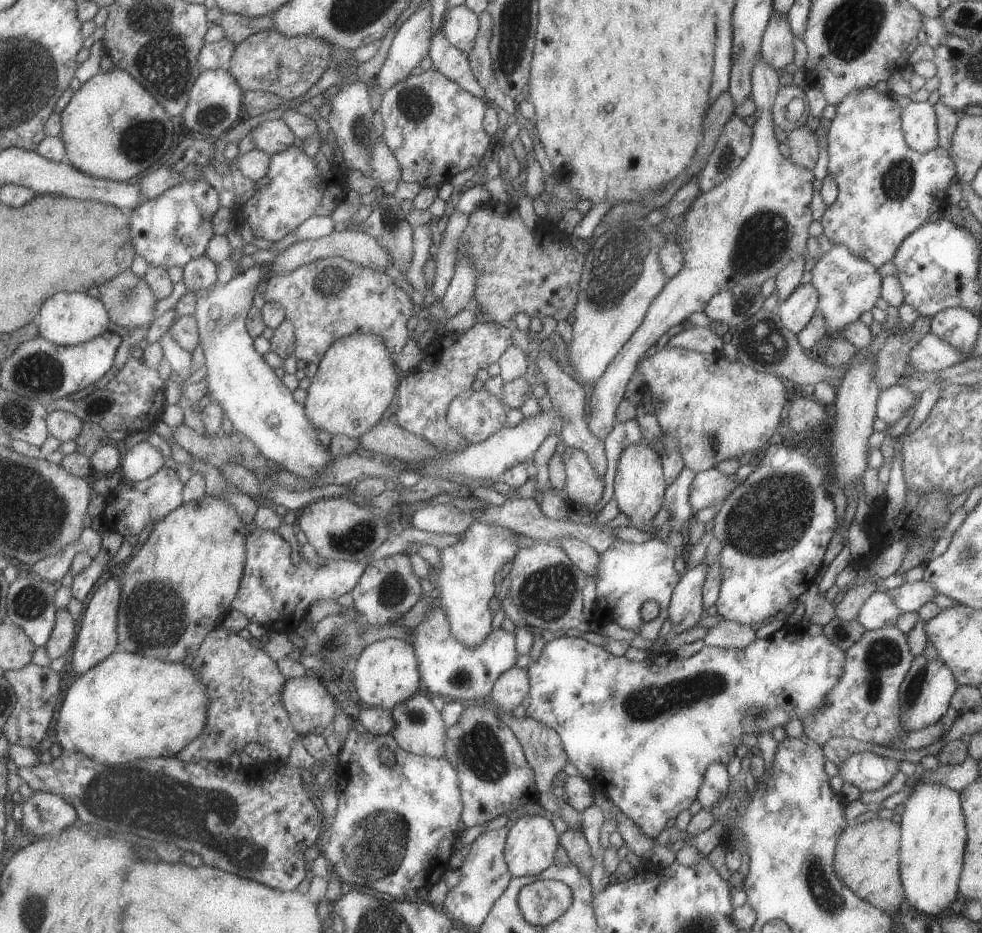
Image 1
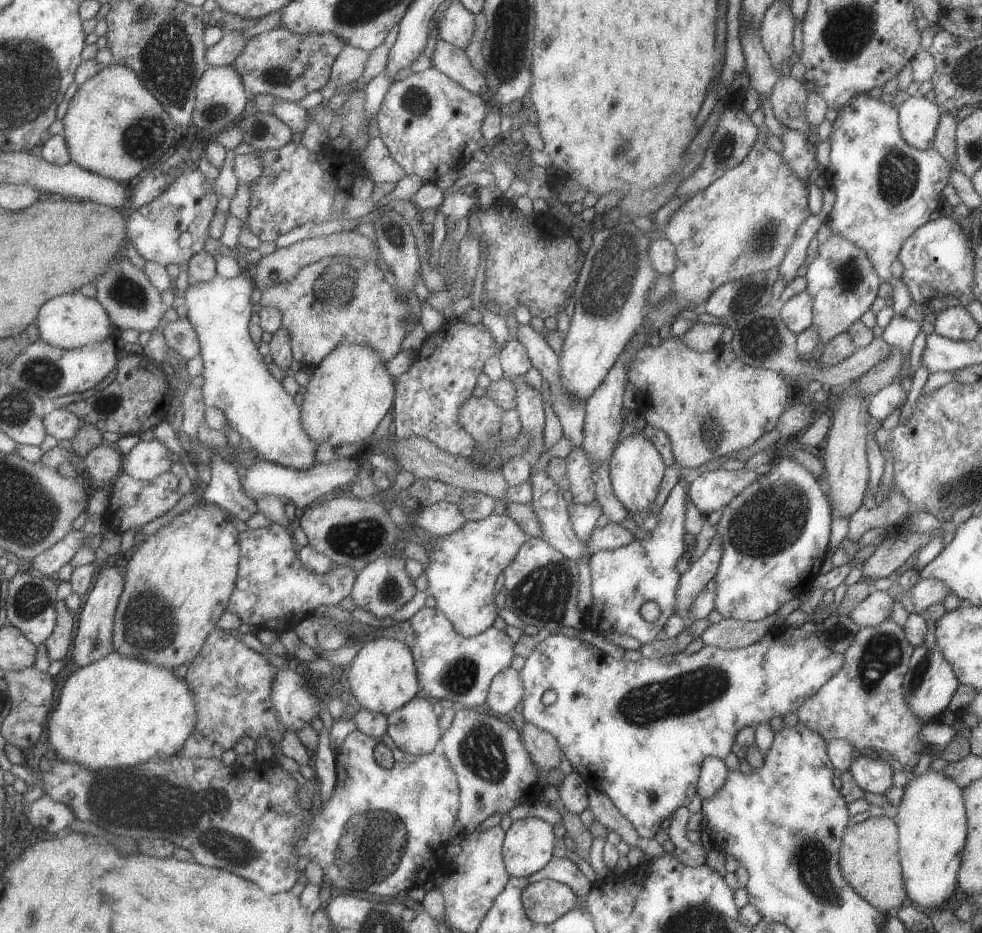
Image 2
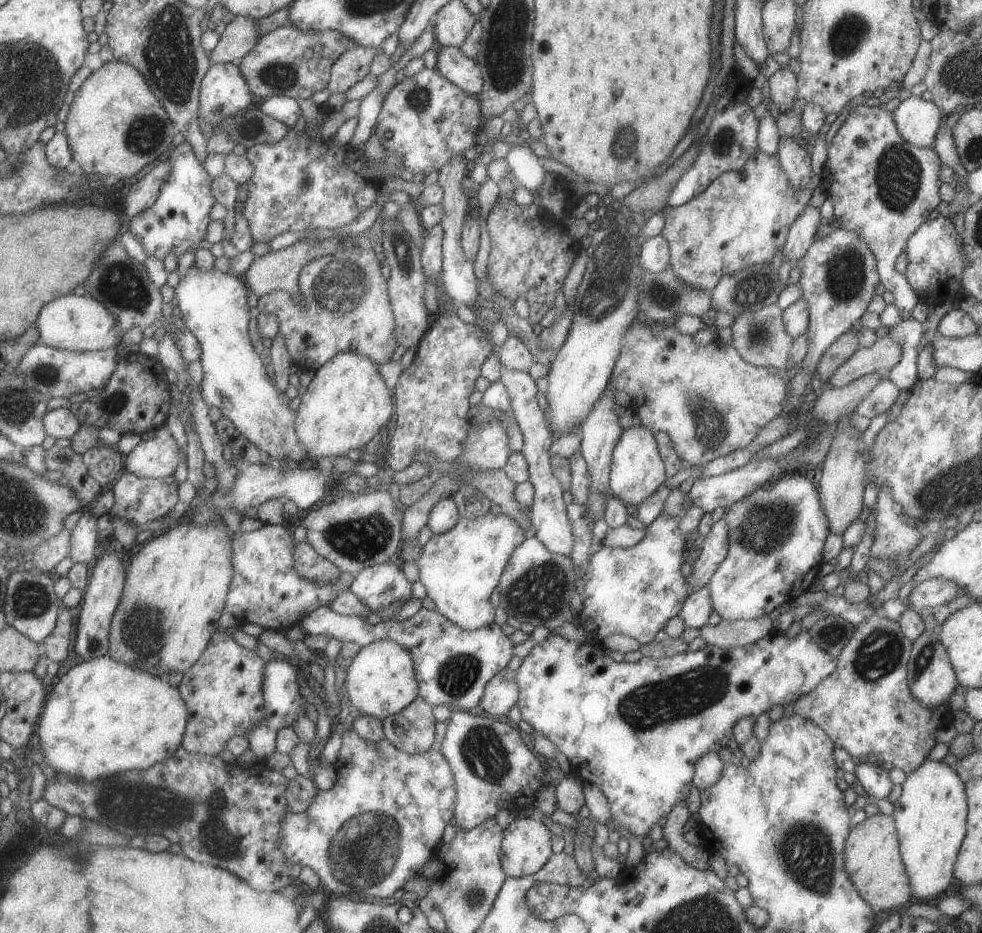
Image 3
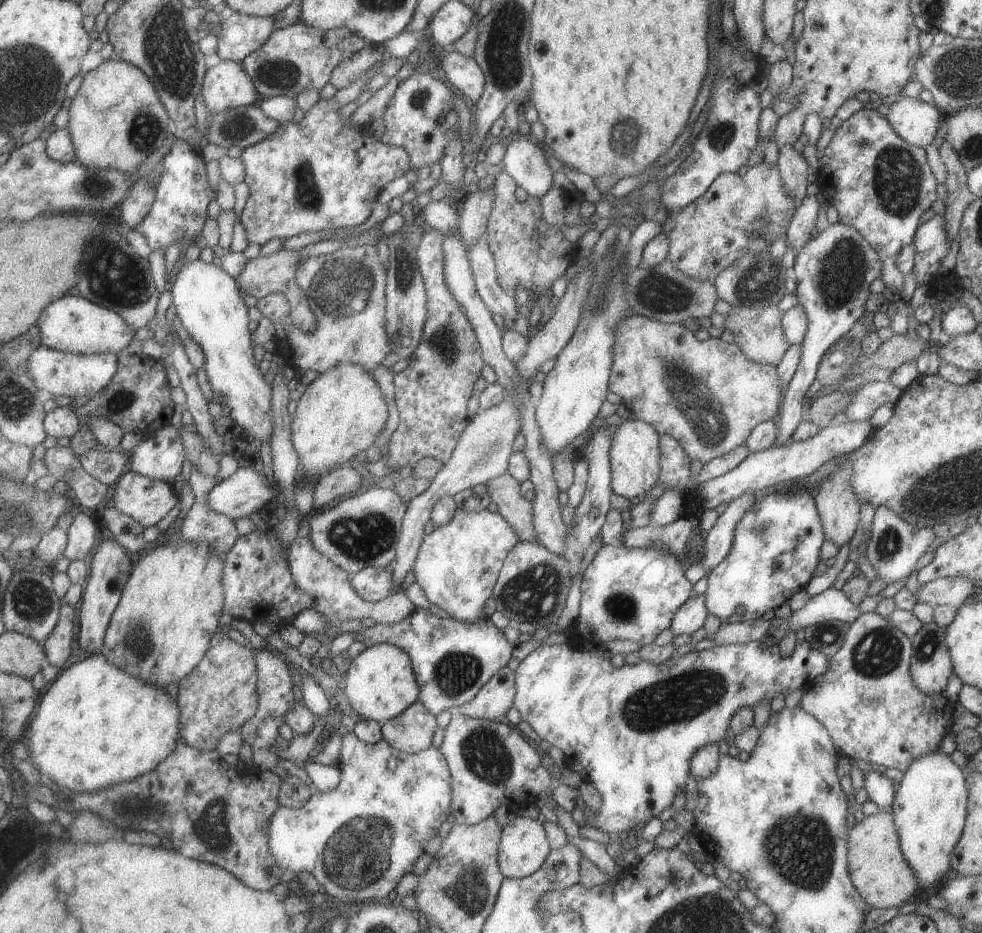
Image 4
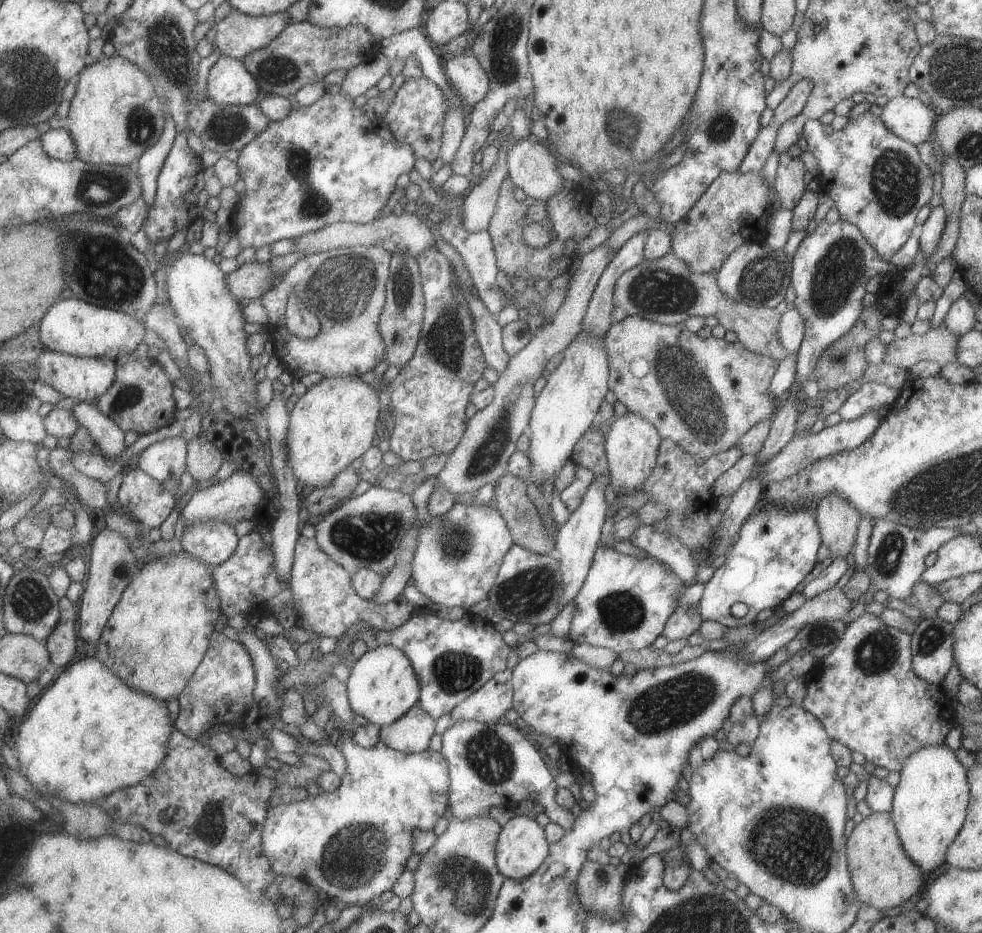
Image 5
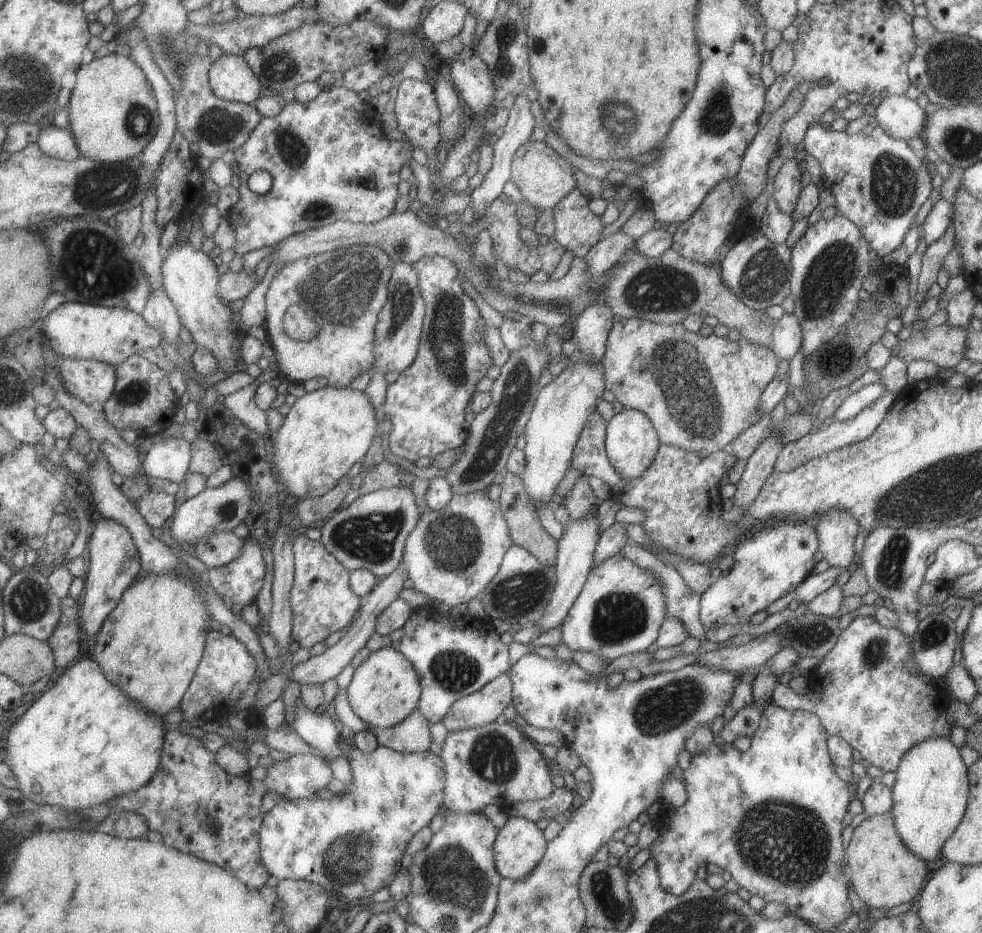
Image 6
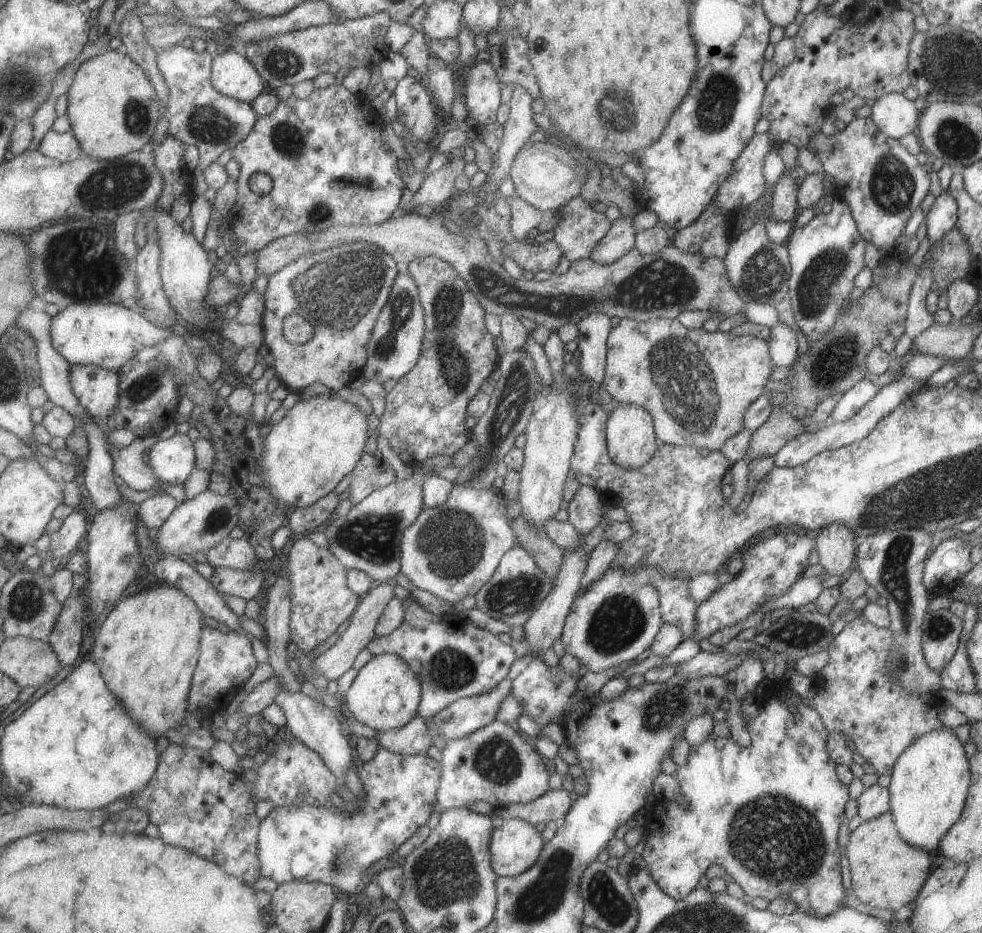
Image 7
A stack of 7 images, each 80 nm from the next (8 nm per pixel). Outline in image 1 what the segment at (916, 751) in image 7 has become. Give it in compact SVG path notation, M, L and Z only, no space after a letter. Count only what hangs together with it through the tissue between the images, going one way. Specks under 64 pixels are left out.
M921 783L917 784L915 788L913 788L911 794L906 798L903 802L905 808L904 812L900 815L900 844L898 848L898 873L900 876L900 881L904 890L904 900L908 906L910 906L913 912L917 914L921 914L923 916L940 914L945 910L945 908L949 908L951 902L957 898L958 891L958 880L960 877L960 872L962 869L962 865L964 864L964 848L966 845L966 828L964 823L964 814L960 805L958 792L952 791L951 789L944 787L943 785L938 785L935 783Z

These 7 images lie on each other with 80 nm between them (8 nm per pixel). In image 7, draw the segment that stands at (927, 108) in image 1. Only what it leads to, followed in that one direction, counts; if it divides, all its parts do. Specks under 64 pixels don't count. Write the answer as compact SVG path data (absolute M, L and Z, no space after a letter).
M889 93L875 100L870 117L885 136L897 140L916 132L919 115L913 101L902 93Z

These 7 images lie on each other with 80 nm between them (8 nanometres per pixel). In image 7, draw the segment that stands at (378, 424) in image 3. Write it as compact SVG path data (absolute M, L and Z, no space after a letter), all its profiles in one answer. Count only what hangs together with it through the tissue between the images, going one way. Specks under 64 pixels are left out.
M329 393L329 396L314 395L309 399L299 399L282 420L272 425L270 432L265 434L265 452L258 470L268 480L274 497L289 511L306 507L333 491L343 476L355 468L364 453L363 446L368 442L366 414L334 393Z

